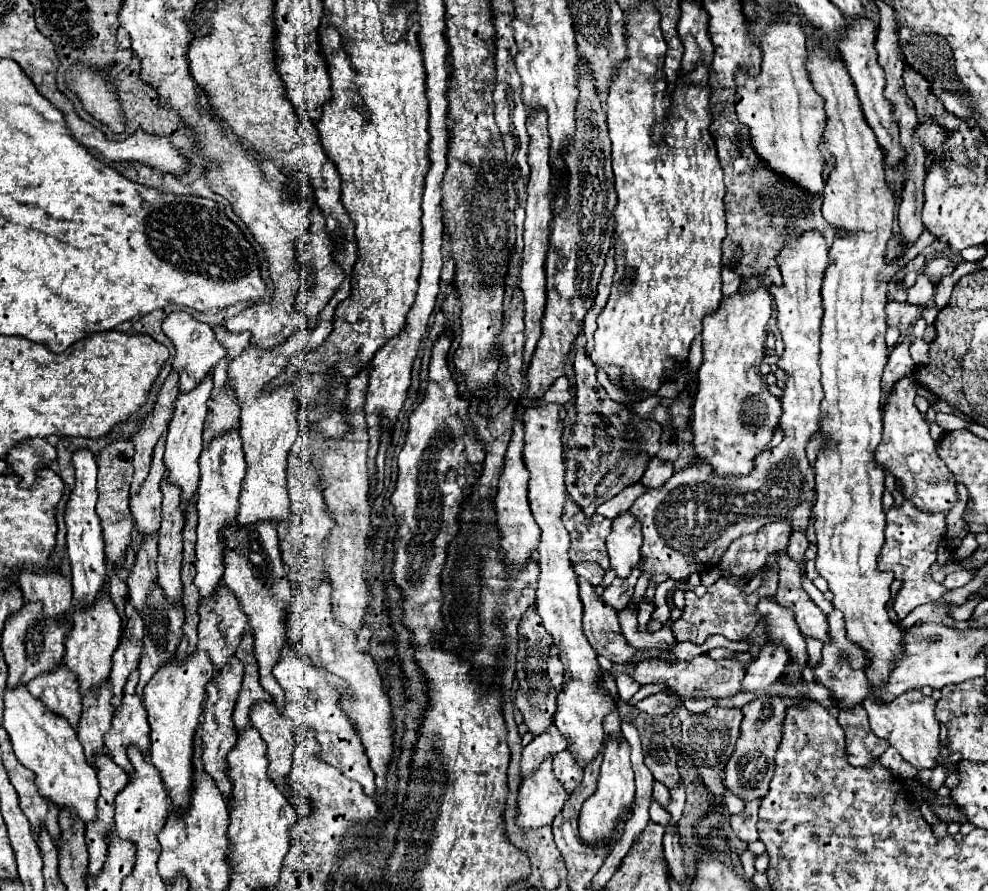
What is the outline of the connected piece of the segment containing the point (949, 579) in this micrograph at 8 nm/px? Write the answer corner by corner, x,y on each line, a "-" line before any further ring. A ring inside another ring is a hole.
960,571
960,573
950,573
950,575
946,575
946,579
942,581
942,585
946,587
946,589
956,589
956,587
964,587
968,581
972,579
972,575
970,575
970,571

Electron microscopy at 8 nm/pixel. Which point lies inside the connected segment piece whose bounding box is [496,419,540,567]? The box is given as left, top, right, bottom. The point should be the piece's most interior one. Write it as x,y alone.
520,535

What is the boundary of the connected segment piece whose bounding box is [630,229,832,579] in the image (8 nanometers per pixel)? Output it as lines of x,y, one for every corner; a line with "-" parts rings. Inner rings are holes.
806,231
798,239
784,241
776,263
782,273
782,285
770,285
768,291
774,297
776,323
784,339
784,355
778,359
776,367
788,375
780,397
782,417
778,423
784,431
784,439
780,445
756,457
756,467
748,477
728,475
728,479
720,479
712,475
712,467
698,463
674,473
662,487
640,495
630,511
642,523
644,541
640,553
644,573
666,573
672,579
688,579
698,571
698,565
714,567
734,539
756,533
764,523
784,519
794,531
806,531
810,523
814,471
808,465
804,447
818,431
820,403
824,399
818,365
822,323
820,287
824,271
832,265
830,247
820,231

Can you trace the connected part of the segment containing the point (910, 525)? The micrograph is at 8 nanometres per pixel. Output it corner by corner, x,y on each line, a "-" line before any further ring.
904,501
902,505
894,503
886,513
886,519
886,541
878,555
878,571
890,571
894,573
894,579
902,581
893,609
898,619
904,619
916,607
938,601
946,593
946,589
940,583
934,583
930,567
936,563
938,545
944,541
948,523
946,513
928,515
926,511
920,511
912,501

